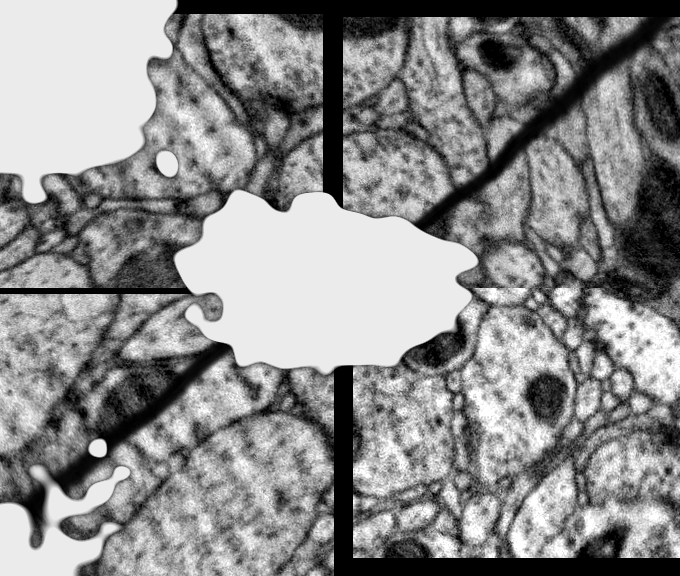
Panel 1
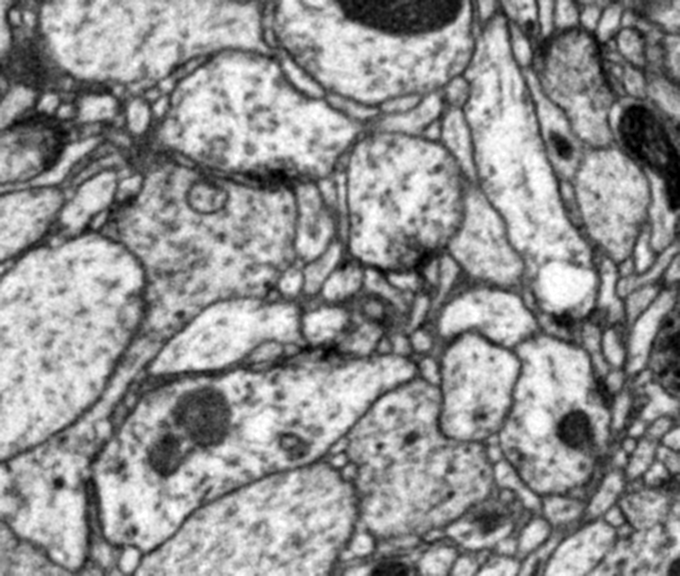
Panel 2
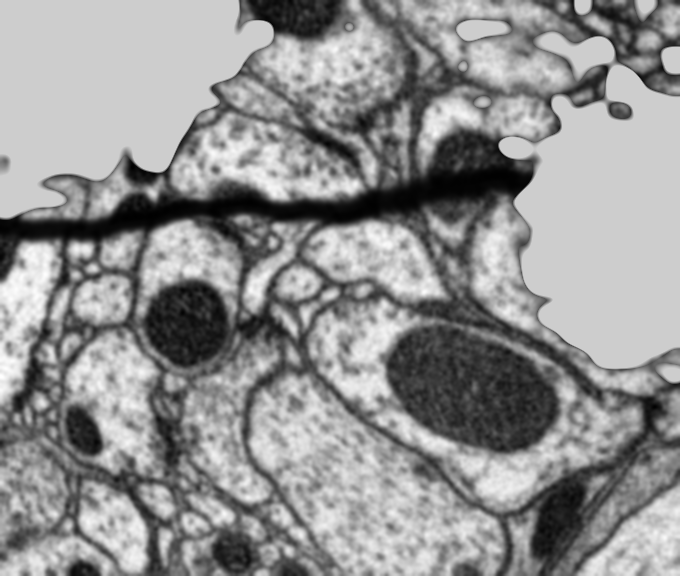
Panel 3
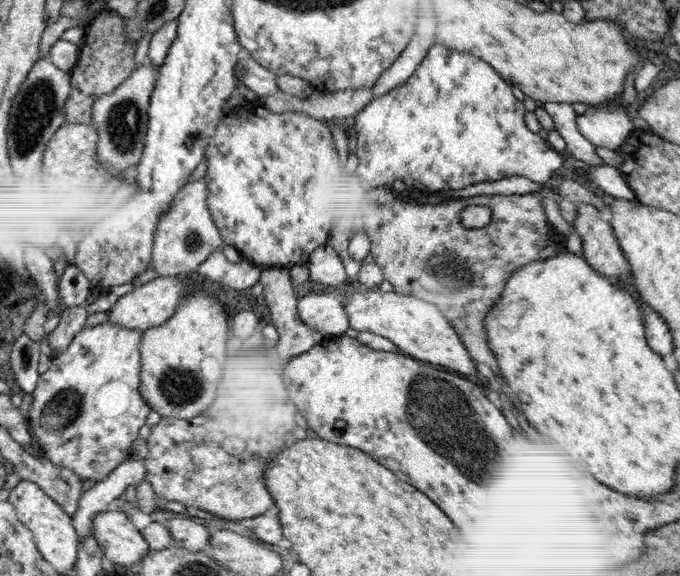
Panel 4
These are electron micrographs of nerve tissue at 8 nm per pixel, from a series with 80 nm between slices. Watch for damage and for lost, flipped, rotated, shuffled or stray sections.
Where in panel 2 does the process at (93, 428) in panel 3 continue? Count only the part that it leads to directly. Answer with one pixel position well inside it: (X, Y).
(559, 426)

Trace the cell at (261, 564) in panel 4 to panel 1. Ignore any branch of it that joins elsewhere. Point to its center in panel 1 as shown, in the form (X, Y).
(371, 533)

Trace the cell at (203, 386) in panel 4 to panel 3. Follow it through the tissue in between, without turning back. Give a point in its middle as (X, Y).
(189, 276)

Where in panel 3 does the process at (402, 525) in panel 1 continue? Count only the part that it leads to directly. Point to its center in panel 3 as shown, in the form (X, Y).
(221, 516)

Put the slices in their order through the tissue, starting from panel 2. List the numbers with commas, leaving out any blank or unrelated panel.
2, 4, 1, 3

